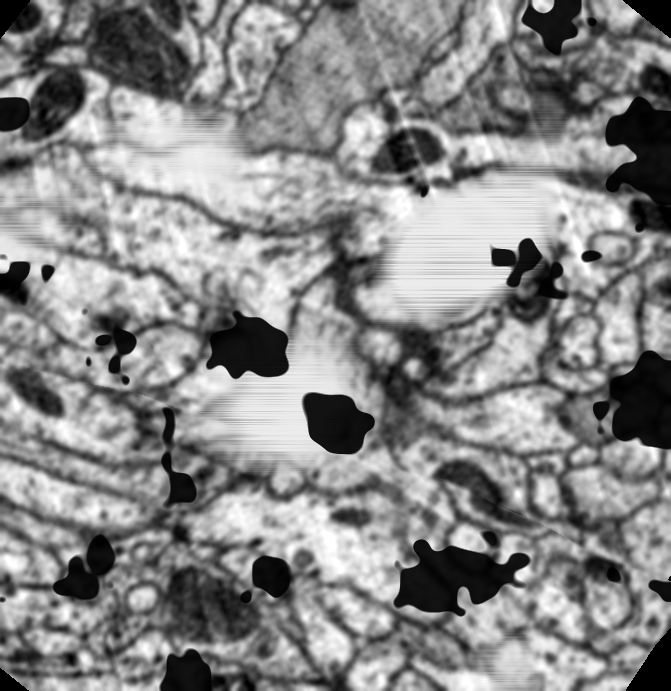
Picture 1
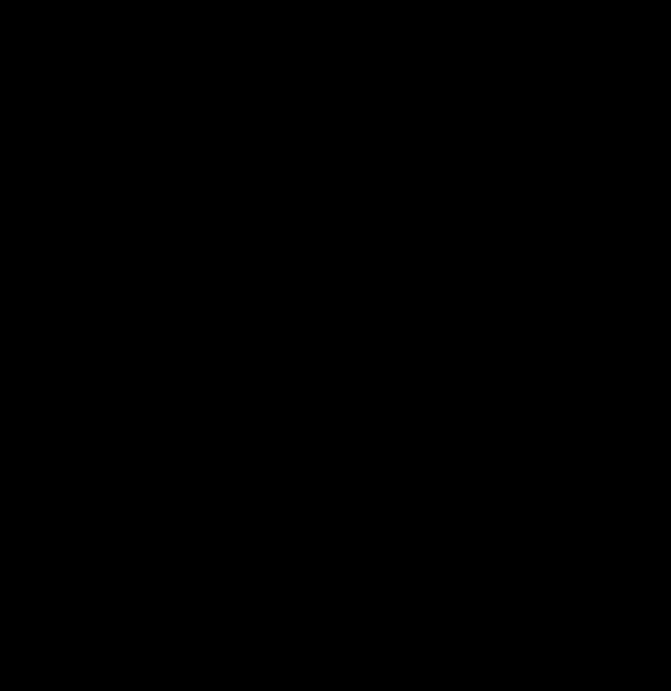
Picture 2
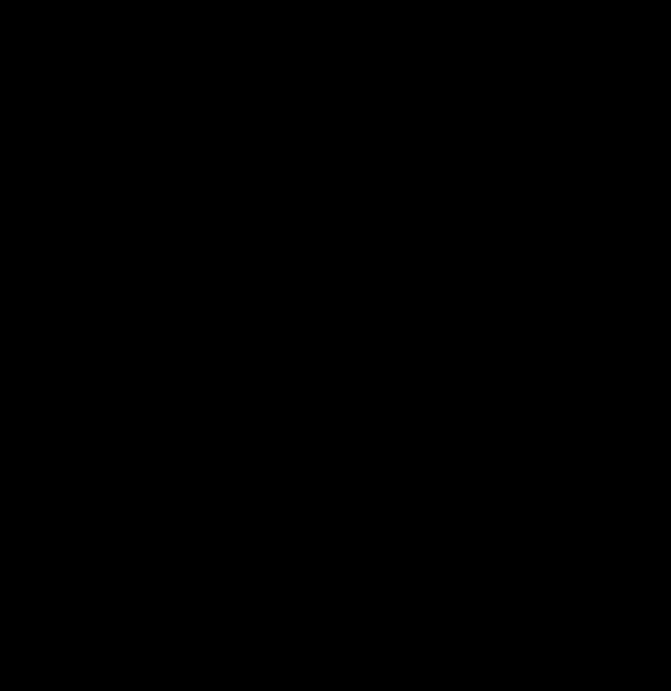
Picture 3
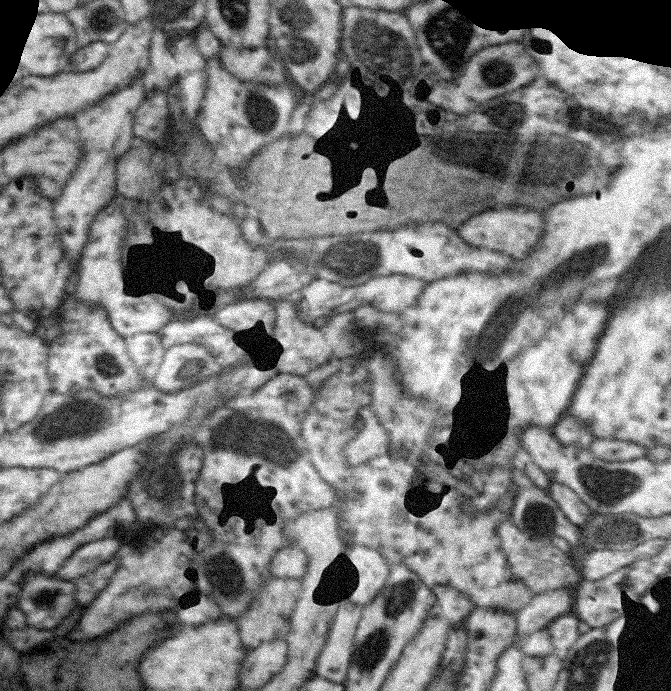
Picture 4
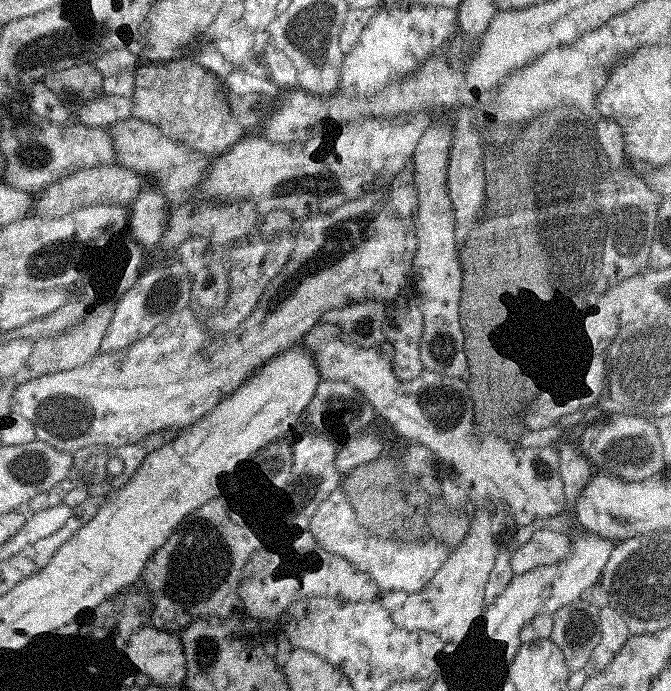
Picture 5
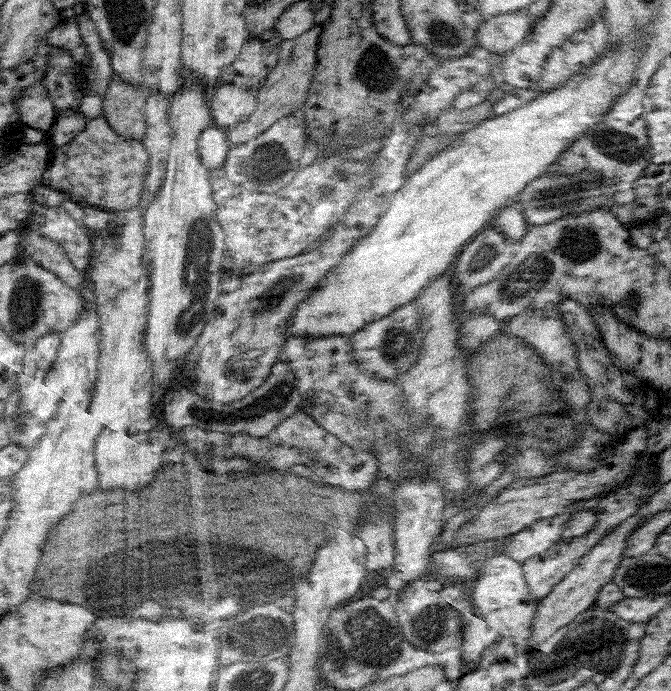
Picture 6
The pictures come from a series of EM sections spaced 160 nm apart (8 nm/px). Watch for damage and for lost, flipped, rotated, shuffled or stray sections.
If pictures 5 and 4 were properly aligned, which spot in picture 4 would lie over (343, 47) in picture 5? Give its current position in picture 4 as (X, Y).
(601, 457)

